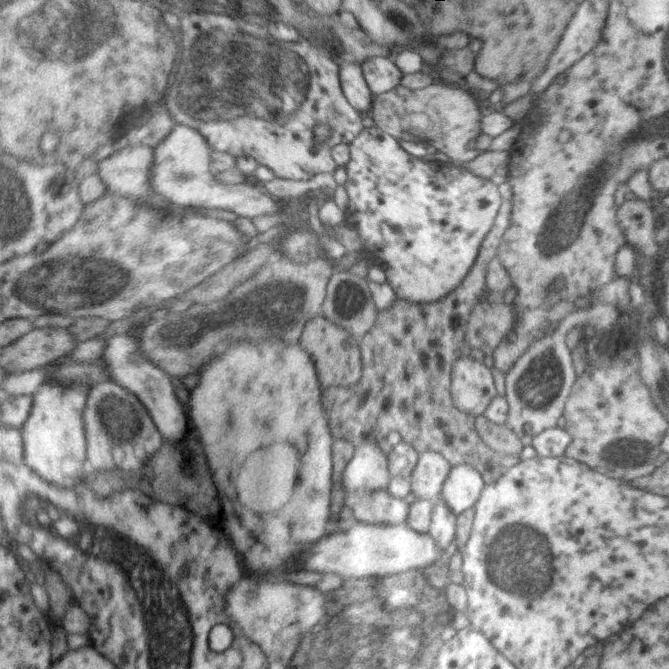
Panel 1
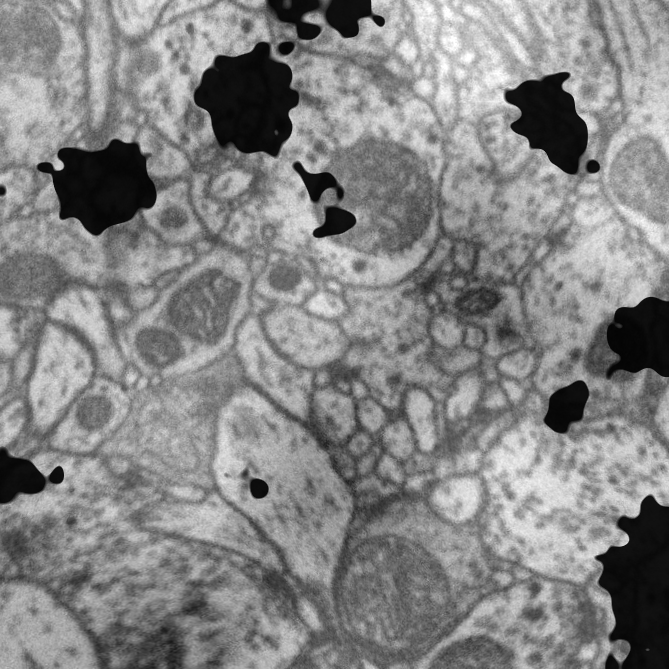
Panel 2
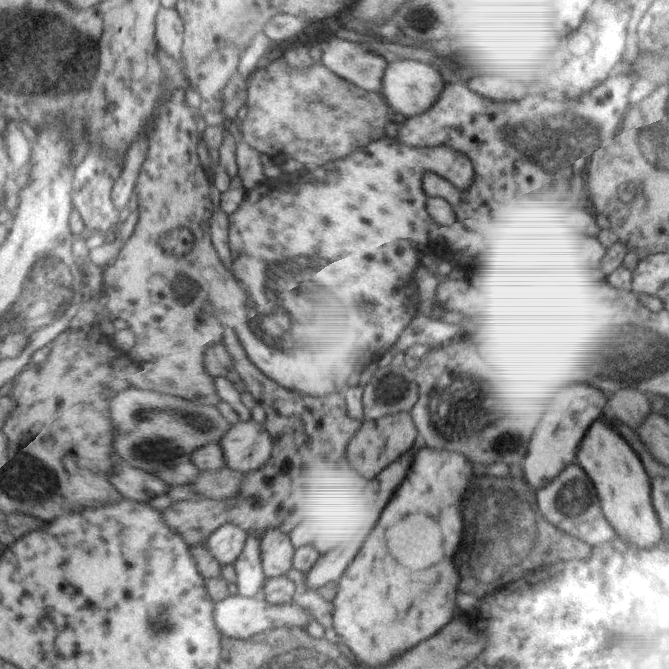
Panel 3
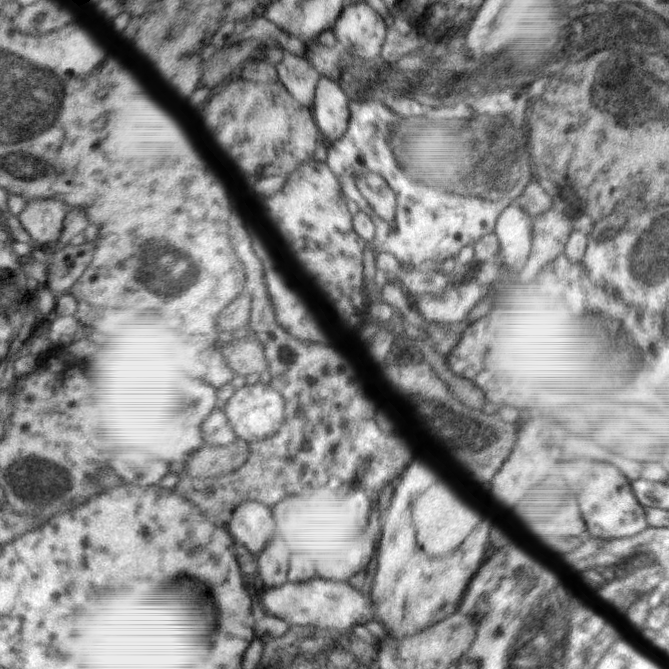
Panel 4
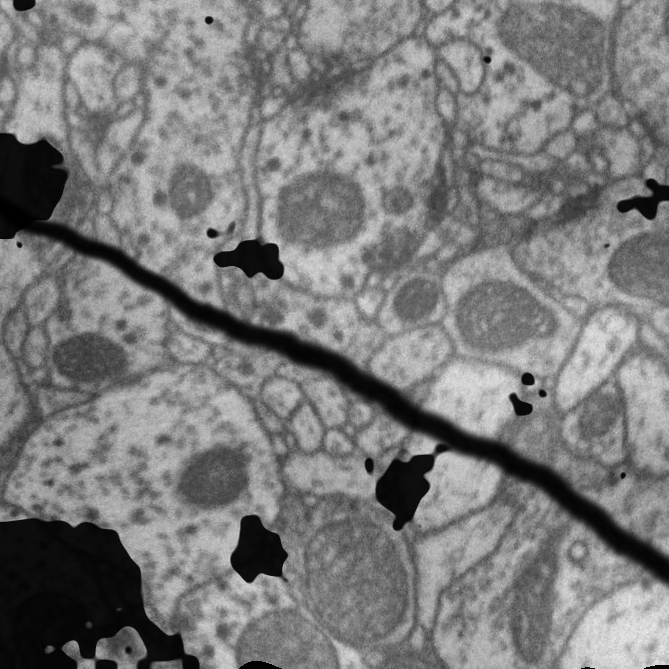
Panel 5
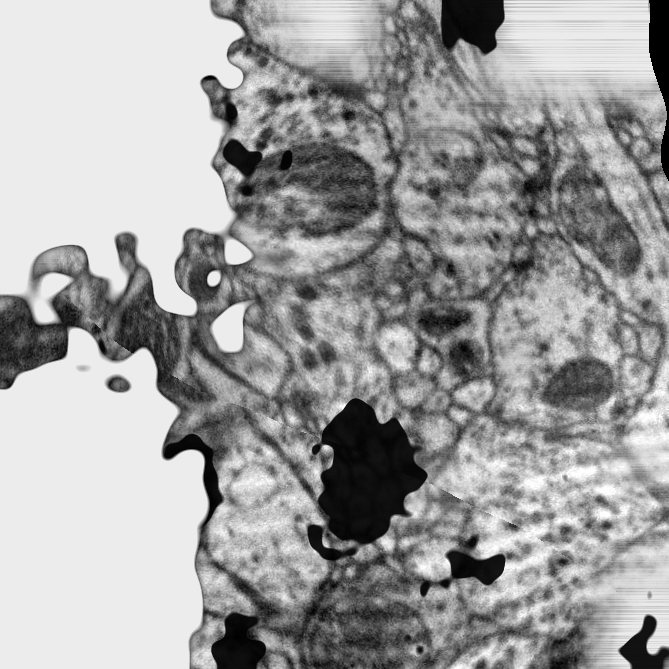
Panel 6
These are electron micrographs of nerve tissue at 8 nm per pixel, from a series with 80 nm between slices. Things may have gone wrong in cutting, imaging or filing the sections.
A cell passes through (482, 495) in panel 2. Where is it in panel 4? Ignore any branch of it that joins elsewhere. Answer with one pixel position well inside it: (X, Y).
(322, 604)

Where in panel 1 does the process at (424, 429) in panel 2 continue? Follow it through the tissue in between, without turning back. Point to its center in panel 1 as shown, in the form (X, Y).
(442, 522)

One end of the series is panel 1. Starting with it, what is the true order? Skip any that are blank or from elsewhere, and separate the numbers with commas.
1, 4, 5, 3, 6, 2

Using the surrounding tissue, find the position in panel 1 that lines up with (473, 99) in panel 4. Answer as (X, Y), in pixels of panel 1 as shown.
(223, 15)

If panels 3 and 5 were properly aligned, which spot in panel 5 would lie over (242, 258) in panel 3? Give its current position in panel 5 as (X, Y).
(264, 165)

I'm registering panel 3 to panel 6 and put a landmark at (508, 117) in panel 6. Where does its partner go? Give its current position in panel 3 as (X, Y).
(111, 211)

